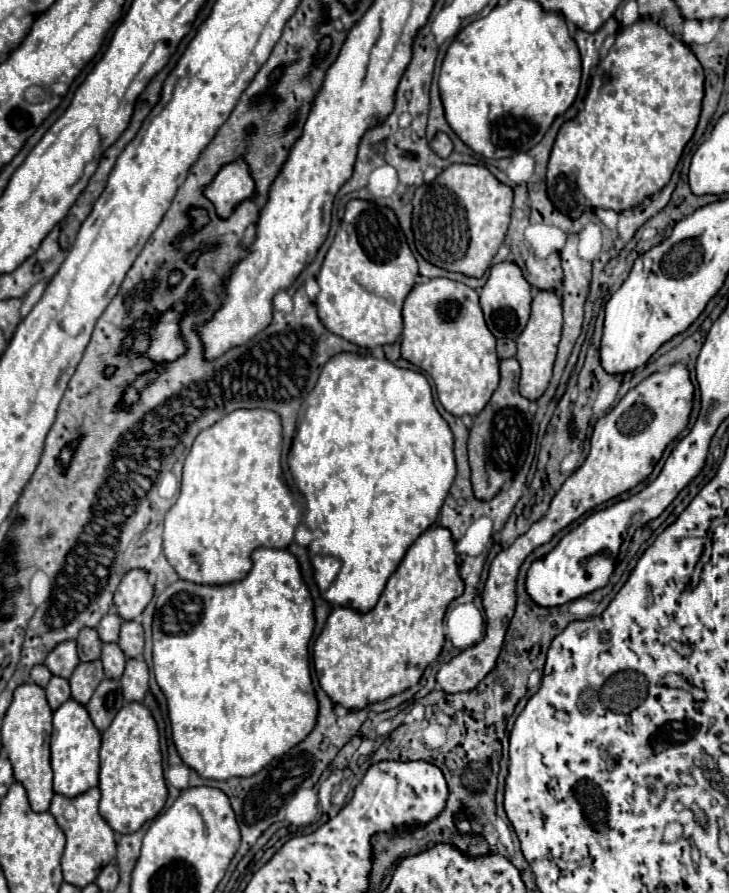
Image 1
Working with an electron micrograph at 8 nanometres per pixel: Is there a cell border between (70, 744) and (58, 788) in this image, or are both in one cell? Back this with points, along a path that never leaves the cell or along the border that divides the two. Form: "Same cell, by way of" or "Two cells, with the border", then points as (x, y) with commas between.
Same cell, by way of (80, 740), (79, 754), (57, 783)

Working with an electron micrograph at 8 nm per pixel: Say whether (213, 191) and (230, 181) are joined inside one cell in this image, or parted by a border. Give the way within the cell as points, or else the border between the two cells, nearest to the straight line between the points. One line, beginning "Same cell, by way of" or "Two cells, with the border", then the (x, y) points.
Same cell, by way of (221, 189)

